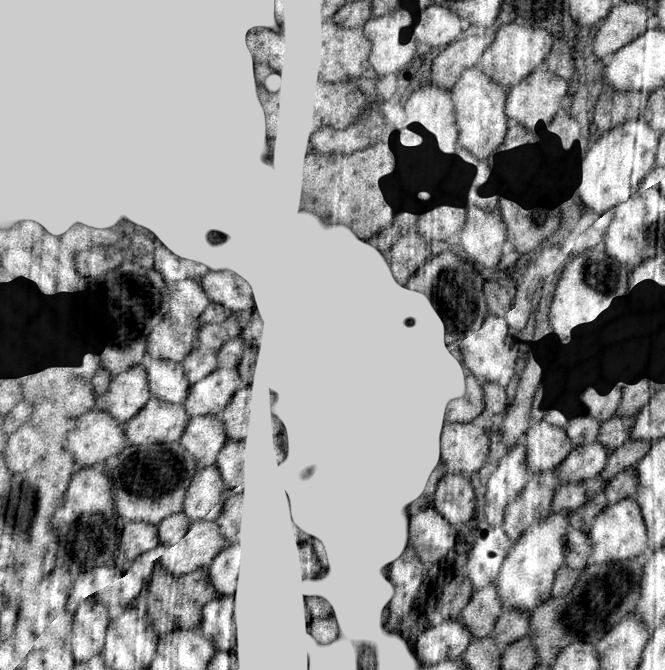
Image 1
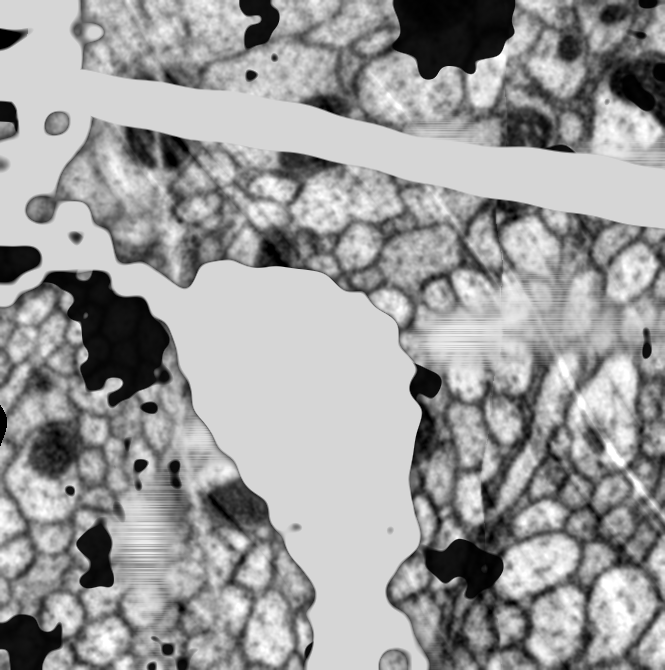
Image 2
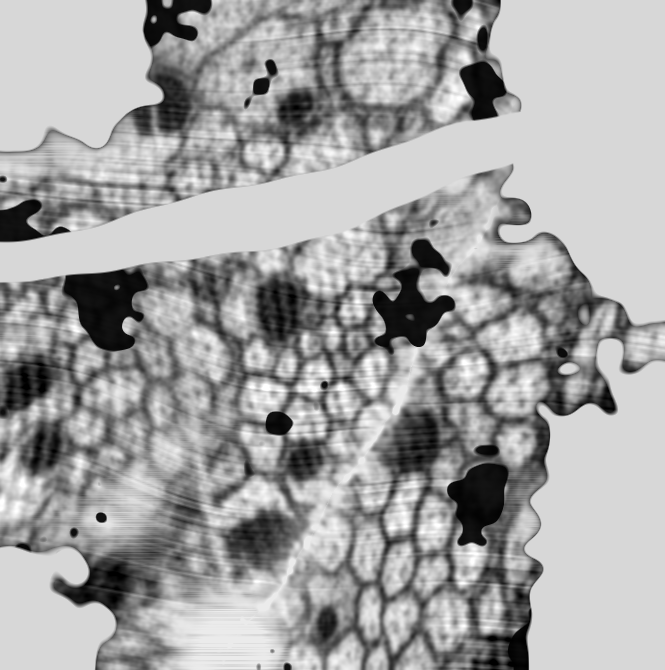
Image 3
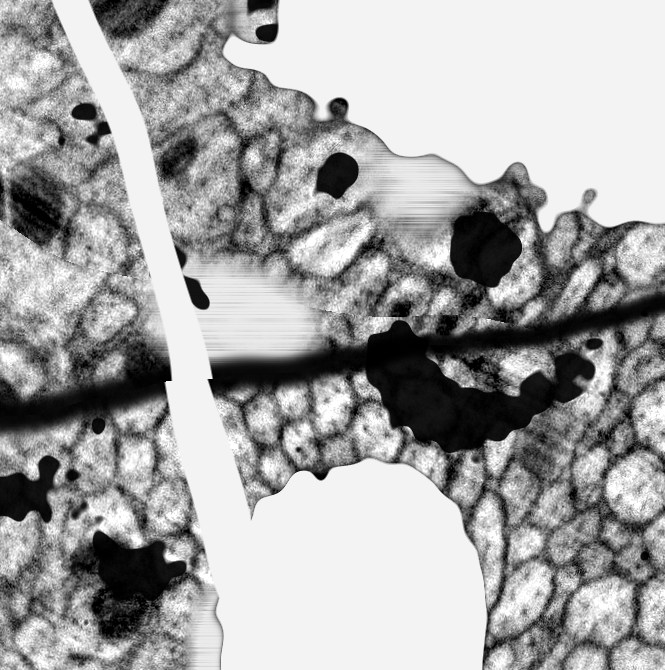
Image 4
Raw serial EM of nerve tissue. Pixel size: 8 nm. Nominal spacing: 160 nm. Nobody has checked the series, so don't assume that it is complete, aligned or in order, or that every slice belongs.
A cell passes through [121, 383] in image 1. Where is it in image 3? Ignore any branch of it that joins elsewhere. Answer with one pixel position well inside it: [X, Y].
[264, 398]

